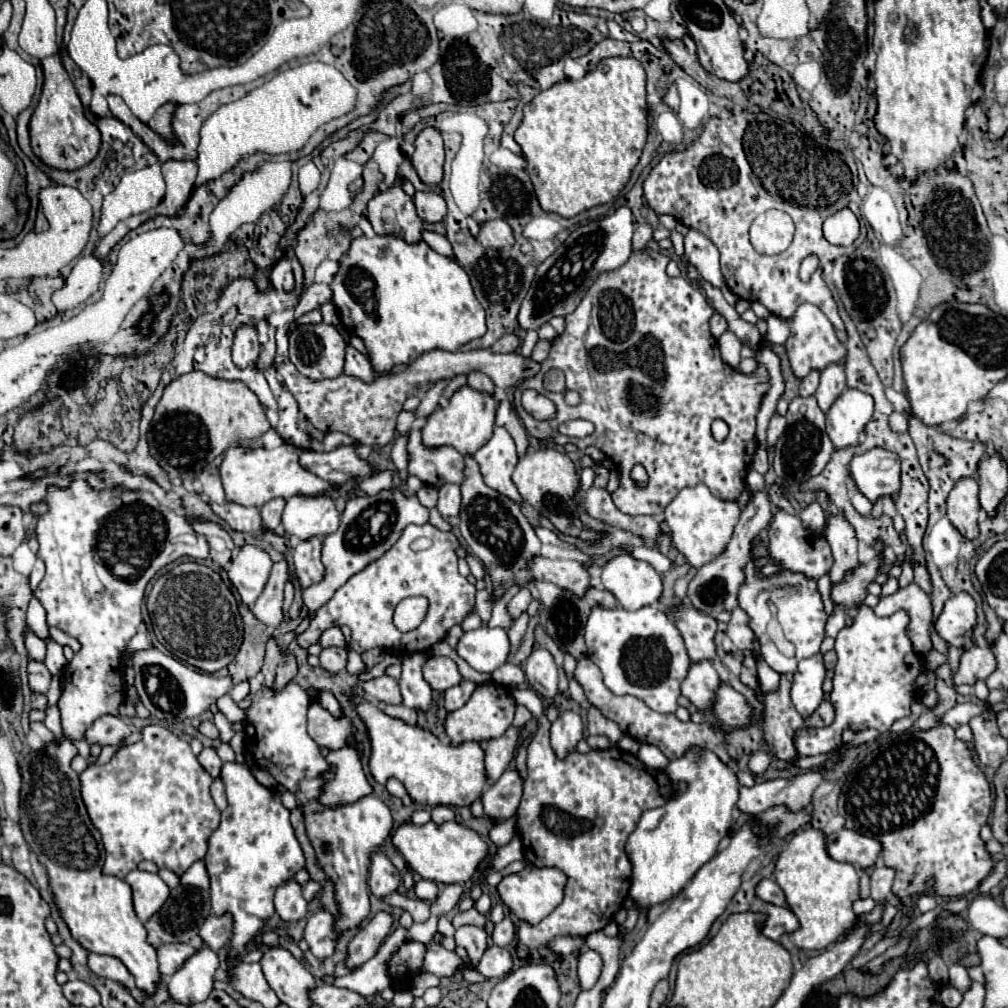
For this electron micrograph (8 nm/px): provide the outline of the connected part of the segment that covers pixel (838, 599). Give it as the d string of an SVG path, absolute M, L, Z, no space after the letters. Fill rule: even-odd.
M880 539L874 541L874 559L868 563L860 563L856 569L846 571L844 579L840 583L832 583L830 599L834 605L840 605L844 609L856 609L864 603L868 595L868 585L874 583L876 575L880 573L880 567L884 563L884 543Z

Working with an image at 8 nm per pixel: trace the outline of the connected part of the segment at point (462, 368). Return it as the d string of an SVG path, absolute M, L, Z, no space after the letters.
M432 349L428 353L422 353L416 361L412 361L404 371L400 373L380 373L372 383L360 381L358 377L340 373L334 379L322 379L312 381L298 373L298 369L284 361L276 365L278 375L282 377L284 387L294 395L300 411L304 417L320 431L340 431L350 435L352 439L366 443L370 447L382 449L396 437L396 417L402 411L404 401L410 395L416 395L420 385L436 383L438 379L452 379L460 373L468 375L472 369L480 369L482 373L488 373L488 377L494 381L496 387L508 389L516 387L516 383L526 381L534 377L540 371L540 363L532 361L530 357L522 357L520 353L492 353L490 349L472 349L472 351L444 351L444 349Z

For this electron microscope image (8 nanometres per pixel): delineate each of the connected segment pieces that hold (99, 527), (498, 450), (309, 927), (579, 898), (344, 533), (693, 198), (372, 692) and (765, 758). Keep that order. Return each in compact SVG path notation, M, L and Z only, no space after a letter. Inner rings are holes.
M74 479L68 487L48 485L48 511L38 519L36 535L40 541L38 557L46 563L46 575L36 589L36 597L46 609L46 621L76 637L82 649L62 671L62 697L58 709L62 715L62 729L68 739L82 741L88 727L104 713L118 715L118 707L126 698L122 687L122 655L142 623L142 599L148 581L166 565L182 555L192 559L208 557L208 541L204 535L196 537L188 519L182 513L158 503L148 491L134 491L134 497L124 497L120 489L94 489L84 479Z
M494 427L494 435L474 453L474 457L480 461L480 473L484 473L484 481L488 481L492 489L512 497L516 503L522 501L516 485L510 479L518 453L510 433L504 427Z
M320 909L318 913L314 913L308 919L308 923L304 927L304 939L306 939L312 955L318 959L330 957L334 953L336 933L334 933L332 925L334 925L334 915Z
M512 685L512 697L518 705L528 707L528 711L538 719L538 731L528 745L528 777L524 783L522 803L516 811L516 829L520 833L524 845L524 857L532 865L538 867L558 867L566 873L566 895L564 903L560 903L548 917L544 917L538 925L518 923L518 941L526 947L542 947L548 945L554 937L586 937L594 931L600 931L606 923L614 919L614 913L622 909L624 899L628 897L632 863L626 853L626 841L636 821L646 809L654 809L664 805L670 799L672 785L664 771L652 773L648 771L636 757L618 751L616 747L608 751L590 749L588 753L570 751L564 759L560 759L550 747L550 721L544 715L542 697L534 693L534 689L518 689Z
M384 489L378 495L354 495L348 499L346 509L340 519L336 533L322 539L322 563L326 567L324 581L320 585L310 585L302 591L302 599L308 611L316 611L320 605L330 601L334 591L344 585L354 573L364 569L368 563L382 557L402 535L406 525L428 523L428 509L418 501L416 495L404 495L402 489Z
M742 111L740 115L734 115L730 119L712 117L704 125L702 135L698 139L694 139L686 149L670 151L658 161L658 165L650 171L650 175L644 181L644 197L646 197L648 205L652 205L656 215L670 213L682 225L686 225L690 229L698 229L708 239L712 239L712 243L720 251L720 265L722 265L724 281L736 297L746 299L750 303L758 301L770 313L774 313L782 319L790 319L794 315L794 311L798 309L798 305L812 303L812 305L820 307L826 313L826 317L832 321L838 339L842 343L846 341L846 329L838 315L838 305L836 305L826 281L822 277L812 277L810 283L802 283L798 279L800 263L808 255L816 255L820 259L820 263L828 263L828 261L832 261L840 255L852 253L856 249L856 245L850 245L850 247L832 245L822 237L822 223L834 211L838 211L842 207L850 207L856 215L860 215L860 209L858 209L860 197L854 189L850 167L842 161L842 155L838 151L836 151L836 163L834 163L832 149L828 149L826 145L820 145L814 137L802 133L790 121L776 121L766 113ZM768 209L786 211L796 225L794 241L788 247L788 251L784 251L780 255L772 255L772 257L766 257L766 255L760 255L758 251L754 251L754 247L748 239L750 223Z
M382 675L382 677L376 677L376 679L364 681L360 685L366 691L366 695L370 695L372 699L378 699L378 701L384 701L384 703L392 703L392 705L402 703L398 681L392 679L390 675Z
M752 753L750 763L748 763L750 771L756 775L764 773L768 769L768 765L770 765L770 755L766 755L766 753Z

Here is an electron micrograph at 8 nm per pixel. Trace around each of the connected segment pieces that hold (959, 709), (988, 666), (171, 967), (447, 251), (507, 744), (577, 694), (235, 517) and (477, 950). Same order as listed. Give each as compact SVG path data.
M962 703L962 705L956 705L956 707L952 707L950 711L946 711L946 713L940 717L940 721L942 721L944 725L958 727L958 725L968 723L972 717L976 717L976 715L988 711L988 709L992 709L990 703L982 703L982 705L978 705L978 703Z
M968 647L960 657L960 665L954 673L956 685L974 685L978 679L986 679L996 669L996 657L986 647Z
M168 943L168 945L156 947L156 953L158 953L160 975L170 977L194 953L194 947L186 943Z
M422 231L422 239L424 239L436 253L446 255L446 257L454 257L452 245L450 245L450 241L448 241L444 235L434 233L434 231Z
M512 729L514 737L510 739L508 735L502 735L498 739L490 739L486 745L486 777L490 783L496 783L500 775L508 769L510 761L514 759L514 751L518 747L518 735L520 729Z
M572 677L569 681L569 692L572 697L582 708L588 709L590 707L590 702L586 698L584 691L582 689L582 685Z
M212 503L216 515L220 515L234 531L248 531L252 535L262 535L266 531L260 511L256 507L242 507L238 503Z
M470 925L458 927L454 939L456 939L456 945L460 945L460 947L464 947L468 951L470 967L476 965L476 961L482 957L482 953L488 947L488 935L486 935L486 931L482 927L470 927Z

